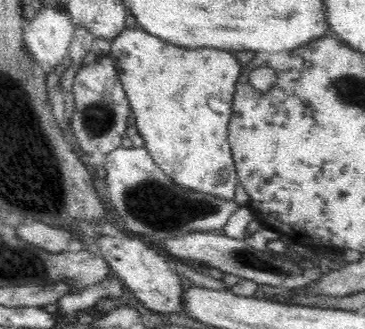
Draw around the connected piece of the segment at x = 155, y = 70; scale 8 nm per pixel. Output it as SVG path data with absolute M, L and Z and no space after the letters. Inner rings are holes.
M140 27L125 28L118 37L114 37L111 47L108 55L115 62L118 78L136 121L136 129L154 163L174 184L188 191L204 193L204 196L214 196L222 201L232 201L239 179L226 133L230 125L228 121L232 117L236 85L243 69L240 61L233 53L224 50L186 50L176 47Z

